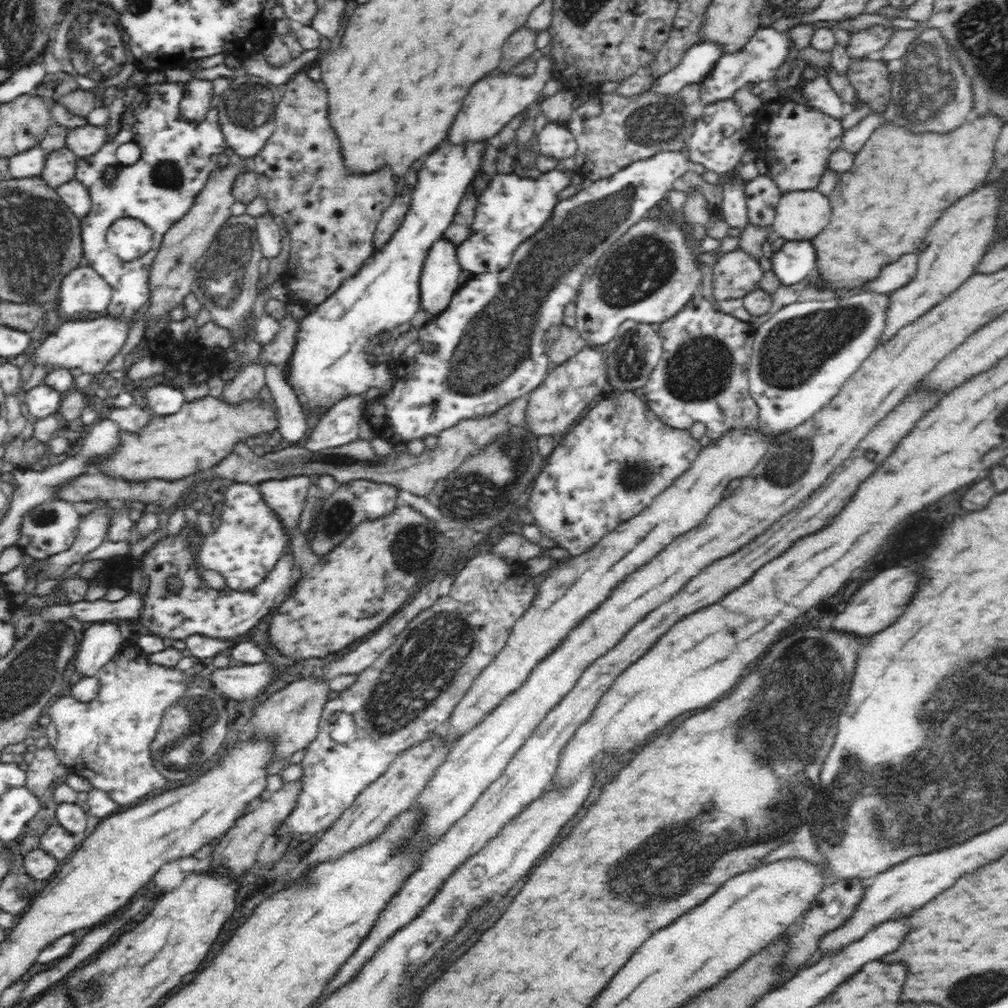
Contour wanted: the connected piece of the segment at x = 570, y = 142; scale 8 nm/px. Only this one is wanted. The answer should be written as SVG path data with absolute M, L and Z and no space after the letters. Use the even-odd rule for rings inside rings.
M550 122L540 124L534 134L538 140L535 152L562 160L573 156L578 149L574 136L565 127Z

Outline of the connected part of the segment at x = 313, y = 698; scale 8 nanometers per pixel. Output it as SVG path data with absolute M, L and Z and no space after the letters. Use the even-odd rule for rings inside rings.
M311 676L308 679L298 680L296 684L288 684L284 690L272 694L258 710L255 712L256 725L254 726L255 736L275 736L277 745L273 754L273 762L286 758L304 750L317 737L318 729L321 726L321 714L325 704L330 700L329 692L330 680L315 678Z

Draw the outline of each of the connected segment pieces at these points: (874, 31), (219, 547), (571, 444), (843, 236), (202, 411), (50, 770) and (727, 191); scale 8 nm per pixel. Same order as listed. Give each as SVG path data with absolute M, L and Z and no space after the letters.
M874 25L868 30L851 34L846 45L848 57L851 61L864 59L871 52L876 52L876 50L886 46L886 42L890 40L892 33L881 25Z
M233 483L230 490L226 492L226 498L224 498L220 528L214 534L206 536L204 540L194 538L192 546L200 548L200 552L196 552L196 560L200 556L200 562L202 562L204 568L222 574L228 586L228 592L242 593L244 590L257 588L265 581L269 573L277 566L278 560L288 552L288 540L290 540L288 531L284 529L282 521L276 517L274 511L268 509L268 505L264 503L258 487L253 483Z
M634 392L620 393L617 396L606 394L602 400L598 401L598 403L589 410L582 420L578 419L577 423L567 431L564 440L562 439L549 456L545 458L527 494L526 505L534 515L535 521L539 525L543 536L548 536L548 538L551 538L558 546L565 548L570 553L570 556L578 557L580 554L585 554L590 550L590 547L595 546L595 544L600 542L608 533L616 530L617 526L634 518L634 516L648 508L652 504L652 501L665 488L668 488L674 480L690 468L690 465L696 460L703 445L703 442L692 437L689 429L680 430L664 424L647 403L644 403L638 396L634 395Z
M982 114L982 118L976 116L972 122L966 122L948 134L917 134L894 124L893 120L886 120L866 141L862 150L855 154L852 168L847 173L839 174L835 189L827 197L832 220L820 234L810 240L815 248L815 256L818 256L818 272L822 276L820 288L858 288L874 280L884 264L896 262L902 254L920 250L928 230L942 216L942 210L984 182L986 174L992 168L994 144L1002 132L1002 126L1004 122L998 122L998 118Z
M210 395L201 399L184 403L182 408L171 415L154 415L148 424L138 430L138 432L118 432L118 446L108 454L100 458L90 458L90 463L94 465L96 472L108 475L112 479L122 479L130 483L145 483L152 479L174 482L192 475L197 475L202 471L208 471L216 466L223 458L232 453L238 440L244 440L248 436L254 436L260 432L272 432L278 429L278 422L274 420L275 408L266 408L262 400L254 402L244 401L244 404L226 403L223 399L217 399Z
M48 744L38 748L31 764L24 764L26 771L25 787L40 798L54 780L61 775L62 767L54 748Z
M737 178L730 184L722 187L723 202L721 204L725 220L731 227L744 228L748 222L746 214L746 194L742 194L742 182L746 180Z

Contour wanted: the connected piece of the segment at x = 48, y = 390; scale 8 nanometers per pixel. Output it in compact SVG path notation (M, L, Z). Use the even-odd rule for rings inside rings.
M46 384L38 385L23 393L31 418L40 421L53 415L59 408L64 393Z

